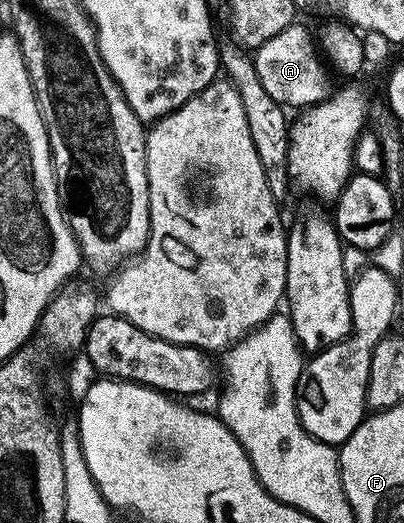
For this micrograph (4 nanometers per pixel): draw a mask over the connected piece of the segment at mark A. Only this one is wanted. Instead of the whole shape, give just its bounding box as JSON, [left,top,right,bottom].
[253,21,331,109]

